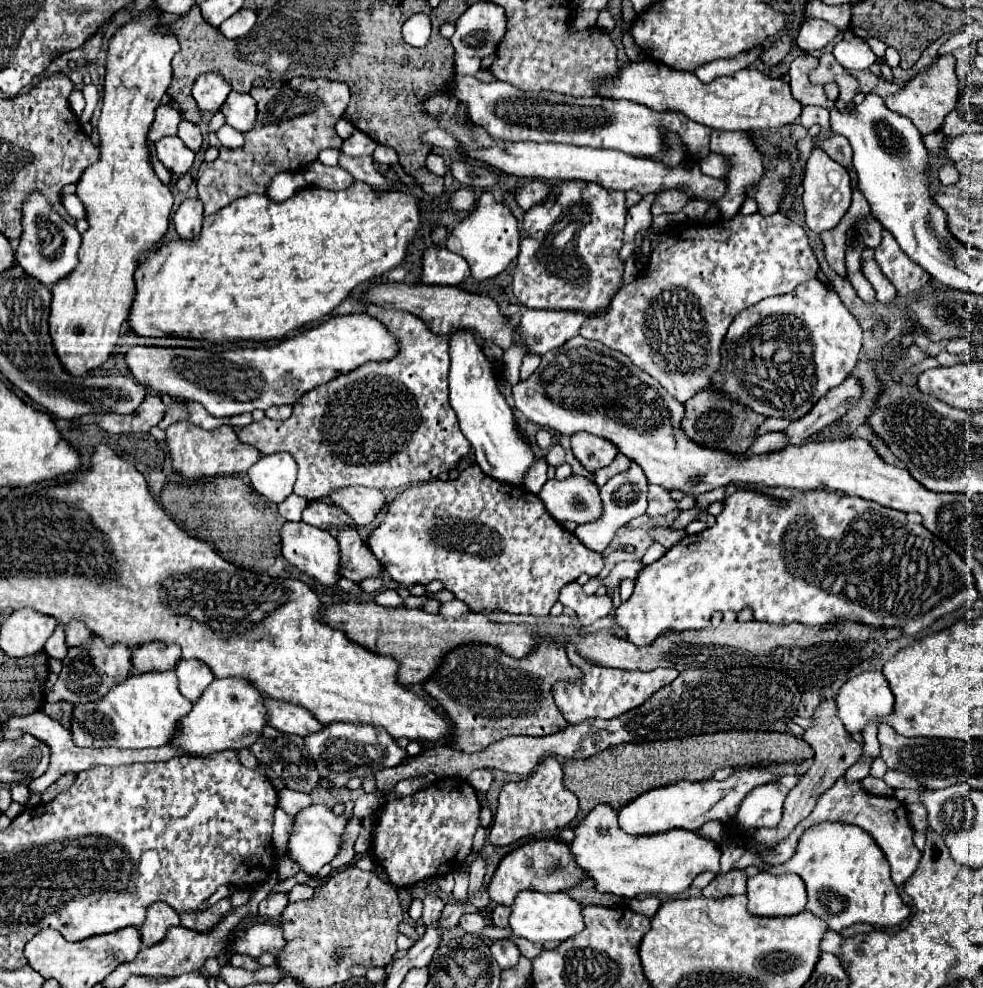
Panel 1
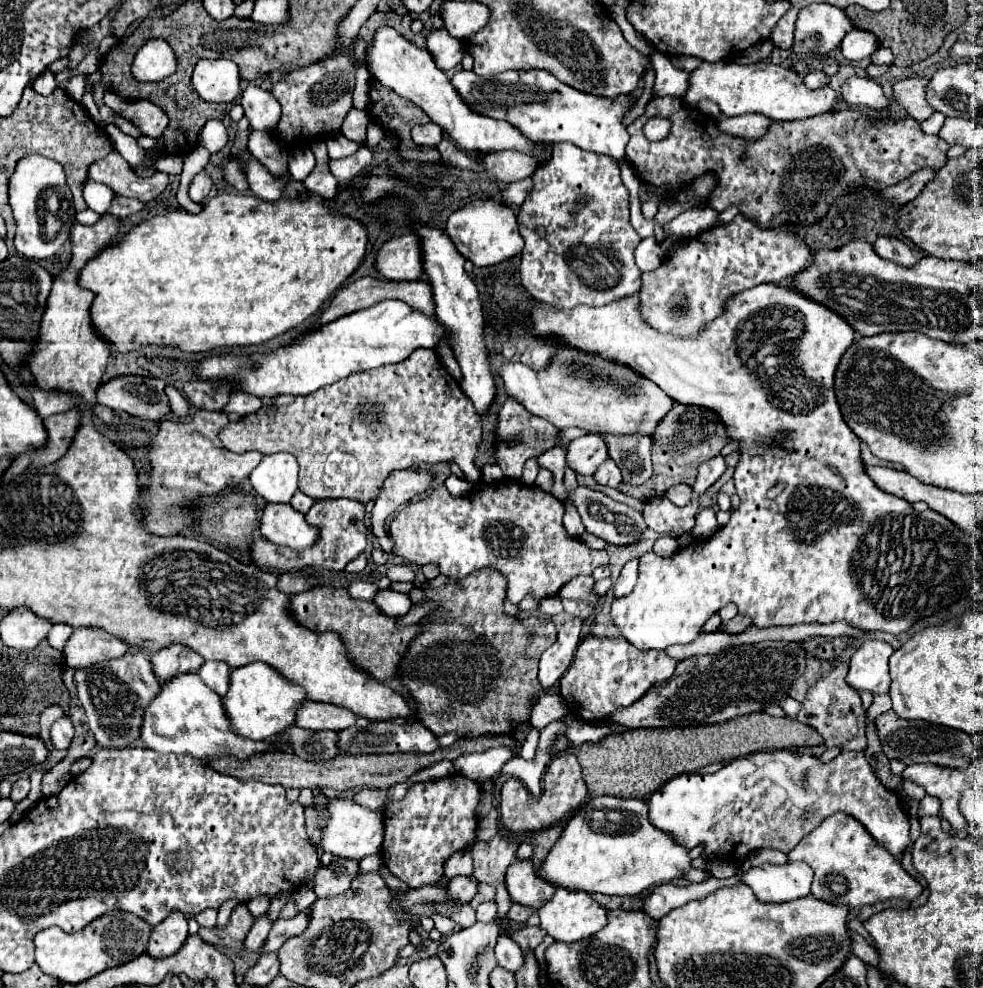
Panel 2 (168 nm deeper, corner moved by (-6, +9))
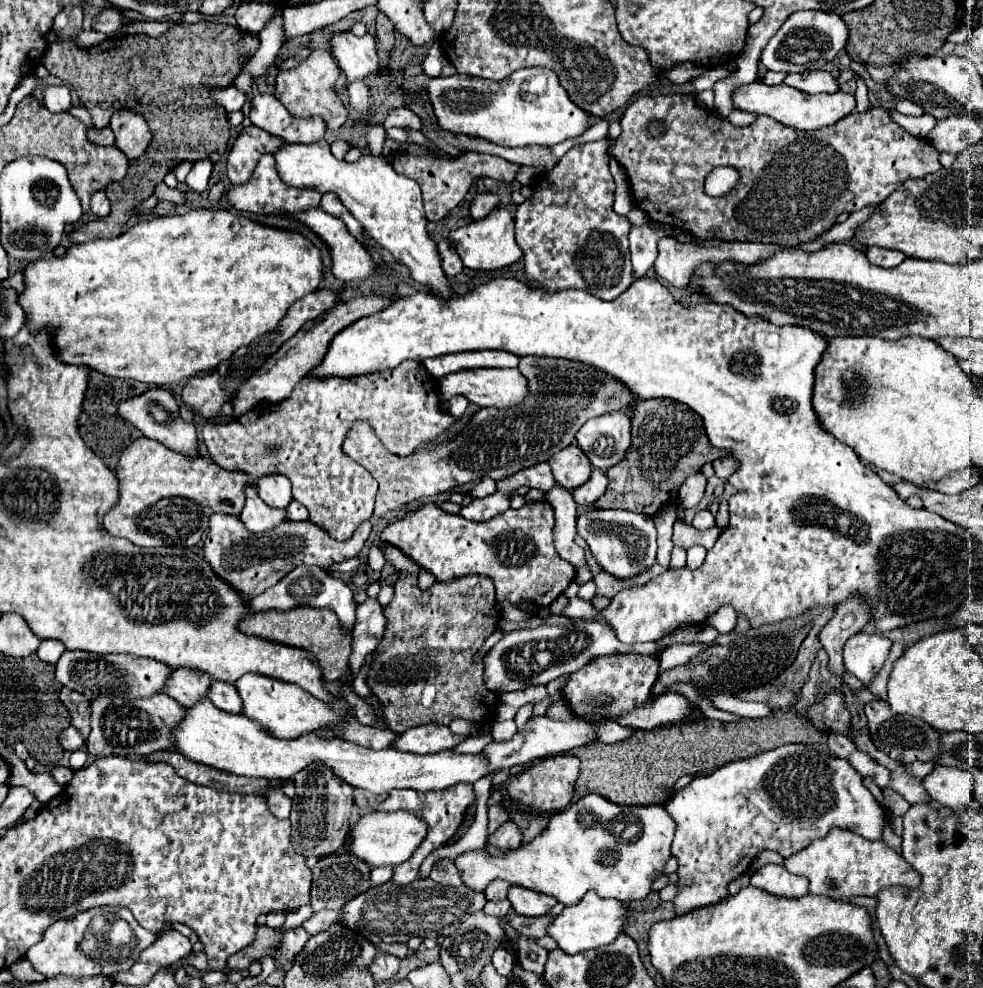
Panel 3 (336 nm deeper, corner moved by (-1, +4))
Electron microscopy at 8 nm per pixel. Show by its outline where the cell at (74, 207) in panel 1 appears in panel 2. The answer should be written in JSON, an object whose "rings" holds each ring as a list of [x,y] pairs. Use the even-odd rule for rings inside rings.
{"rings":[[[89,180],[83,188],[83,198],[87,202],[87,208],[95,210],[97,214],[105,214],[111,206],[111,200],[113,200],[113,190],[105,184],[99,184],[99,182],[93,182]]]}

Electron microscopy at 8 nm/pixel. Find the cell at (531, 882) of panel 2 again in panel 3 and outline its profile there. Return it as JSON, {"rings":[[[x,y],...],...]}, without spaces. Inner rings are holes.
{"rings":[[[518,885],[510,887],[508,899],[512,903],[512,909],[524,917],[546,915],[558,903],[556,899],[550,899],[550,895],[542,895],[542,893],[536,893],[526,887],[518,887]]]}

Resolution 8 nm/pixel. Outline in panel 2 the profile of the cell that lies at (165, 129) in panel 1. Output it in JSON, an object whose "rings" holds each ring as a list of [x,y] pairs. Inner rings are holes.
{"rings":[[[109,90],[105,92],[103,100],[113,112],[119,112],[123,118],[131,120],[145,136],[161,138],[165,128],[169,126],[169,116],[163,112],[163,108],[151,104],[149,100],[137,100],[137,102],[127,104]]]}

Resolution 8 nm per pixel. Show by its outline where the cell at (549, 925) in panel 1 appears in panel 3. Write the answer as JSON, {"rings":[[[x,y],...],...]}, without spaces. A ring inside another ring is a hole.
{"rings":[[[588,891],[586,897],[578,905],[566,907],[554,919],[554,923],[548,927],[548,935],[556,939],[556,943],[562,951],[574,955],[580,951],[598,949],[602,945],[614,943],[614,939],[624,933],[628,919],[630,919],[630,909],[626,903],[622,903],[618,899],[604,899],[604,897],[598,897],[596,891]]]}

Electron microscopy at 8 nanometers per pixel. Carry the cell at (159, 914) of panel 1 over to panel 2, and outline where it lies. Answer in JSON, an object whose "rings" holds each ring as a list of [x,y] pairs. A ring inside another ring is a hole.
{"rings":[[[171,910],[171,914],[163,922],[159,922],[159,926],[153,926],[147,952],[155,958],[171,956],[181,948],[185,938],[187,938],[187,916],[183,912]]]}

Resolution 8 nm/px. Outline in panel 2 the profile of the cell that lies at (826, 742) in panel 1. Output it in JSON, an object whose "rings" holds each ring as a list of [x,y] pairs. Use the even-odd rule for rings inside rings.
{"rings":[[[841,664],[829,676],[823,676],[815,686],[811,686],[803,702],[803,708],[797,714],[797,720],[815,728],[823,736],[825,748],[839,746],[841,752],[849,752],[849,750],[863,752],[867,748],[865,710],[861,708],[859,694],[845,682],[845,676],[847,676],[847,664]]]}

